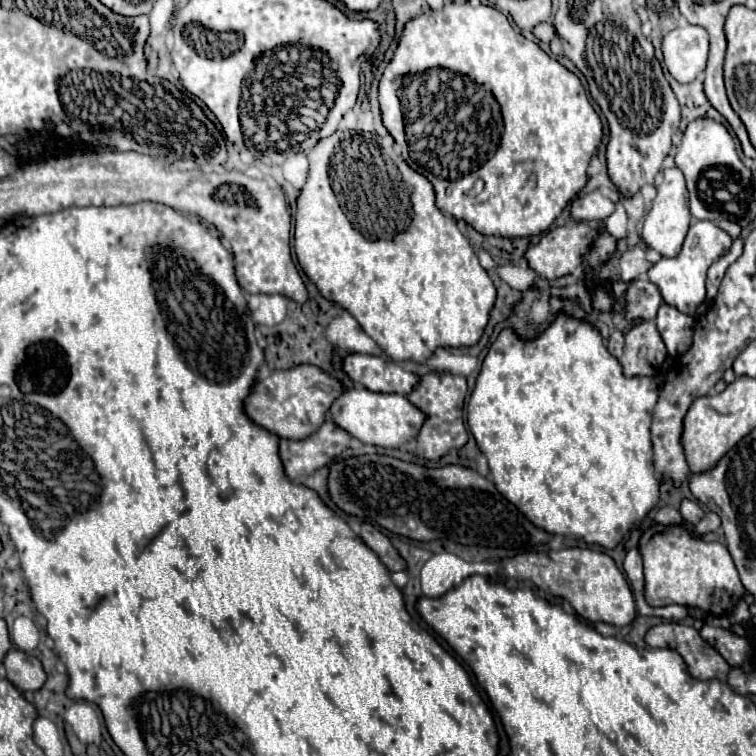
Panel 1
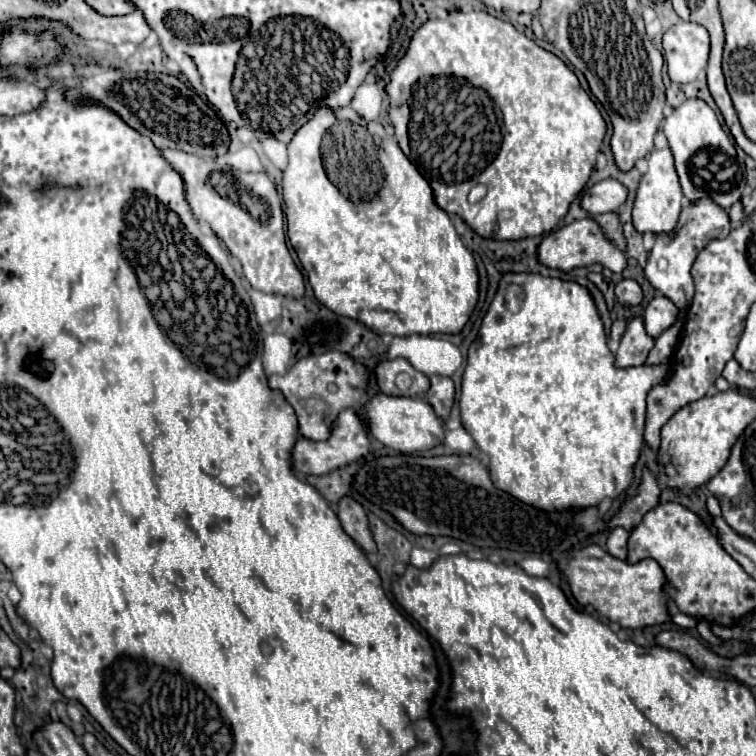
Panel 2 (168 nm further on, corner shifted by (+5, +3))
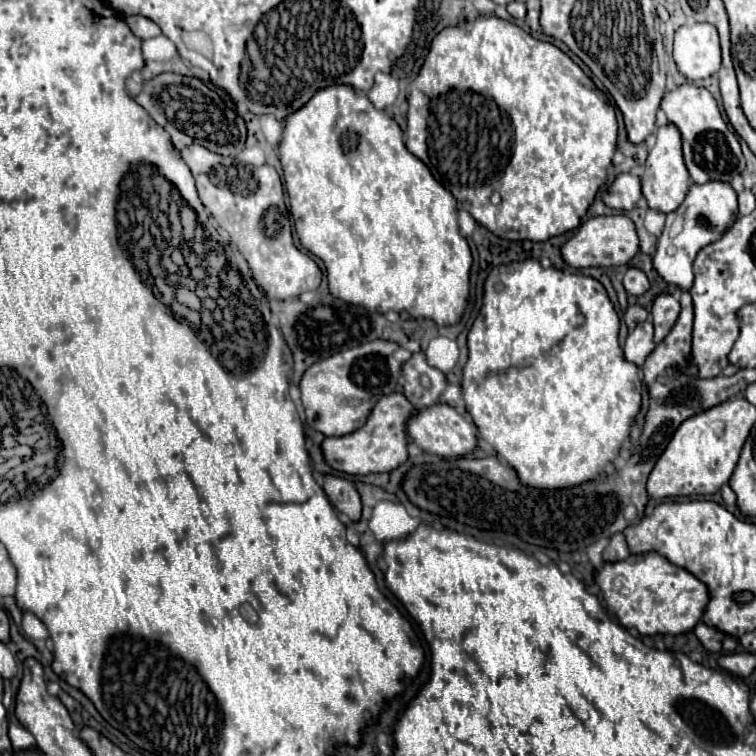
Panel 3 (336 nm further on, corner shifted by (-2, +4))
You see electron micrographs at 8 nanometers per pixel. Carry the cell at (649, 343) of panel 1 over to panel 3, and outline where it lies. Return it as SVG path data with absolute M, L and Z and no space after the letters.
M644 321L642 325L636 325L636 329L628 335L626 339L626 345L624 345L624 357L642 367L646 357L652 353L654 349L654 327L652 327L652 321Z

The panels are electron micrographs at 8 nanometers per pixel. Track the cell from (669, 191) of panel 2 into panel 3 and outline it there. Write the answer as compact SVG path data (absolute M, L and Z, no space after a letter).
M672 123L658 127L656 129L656 145L648 153L648 159L644 163L644 175L642 175L642 193L644 193L650 209L670 213L670 209L676 209L682 203L682 197L686 197L690 183L692 183L692 179L684 165L682 139L680 139L678 127Z

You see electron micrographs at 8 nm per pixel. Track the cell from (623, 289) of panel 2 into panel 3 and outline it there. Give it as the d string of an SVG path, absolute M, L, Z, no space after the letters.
M628 267L628 271L624 273L624 289L634 297L640 297L642 293L646 293L648 291L648 279L646 279L644 271L640 271L636 267Z

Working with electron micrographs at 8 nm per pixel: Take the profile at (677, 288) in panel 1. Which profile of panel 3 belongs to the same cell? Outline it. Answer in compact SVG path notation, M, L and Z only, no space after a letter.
M706 181L702 185L690 185L686 199L682 201L682 205L668 213L666 217L666 225L664 231L658 239L658 249L654 255L654 267L656 271L662 275L664 281L674 283L682 289L690 289L692 281L694 281L694 273L692 273L692 263L696 253L718 241L724 233L724 229L728 229L738 213L738 203L736 203L736 191L732 189L730 183L726 181Z

